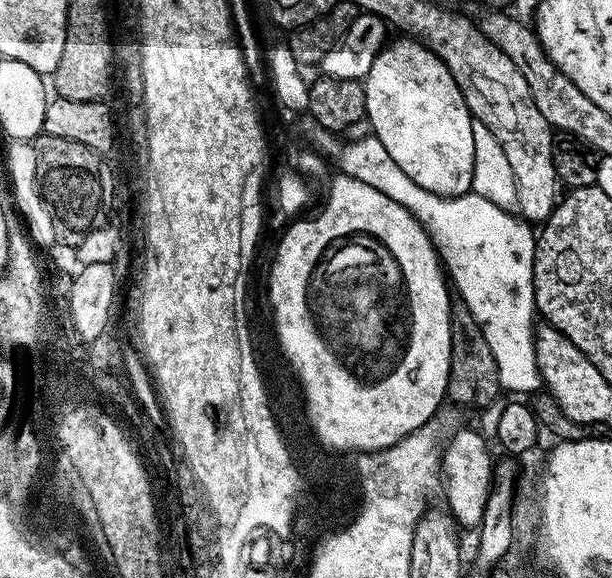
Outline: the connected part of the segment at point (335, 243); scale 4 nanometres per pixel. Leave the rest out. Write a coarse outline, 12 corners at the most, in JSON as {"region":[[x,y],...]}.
{"region":[[375,231],[331,235],[303,283],[315,339],[383,387],[415,339]]}

